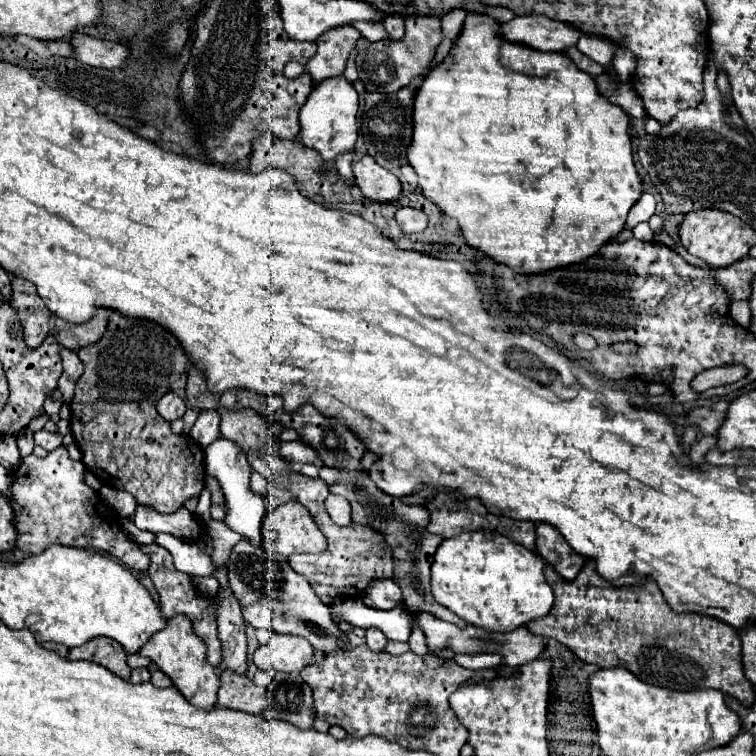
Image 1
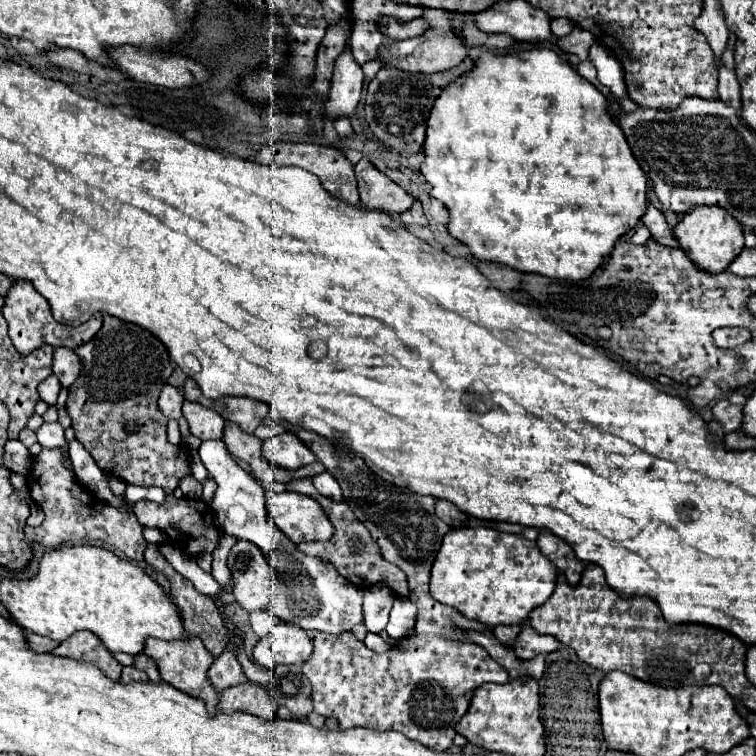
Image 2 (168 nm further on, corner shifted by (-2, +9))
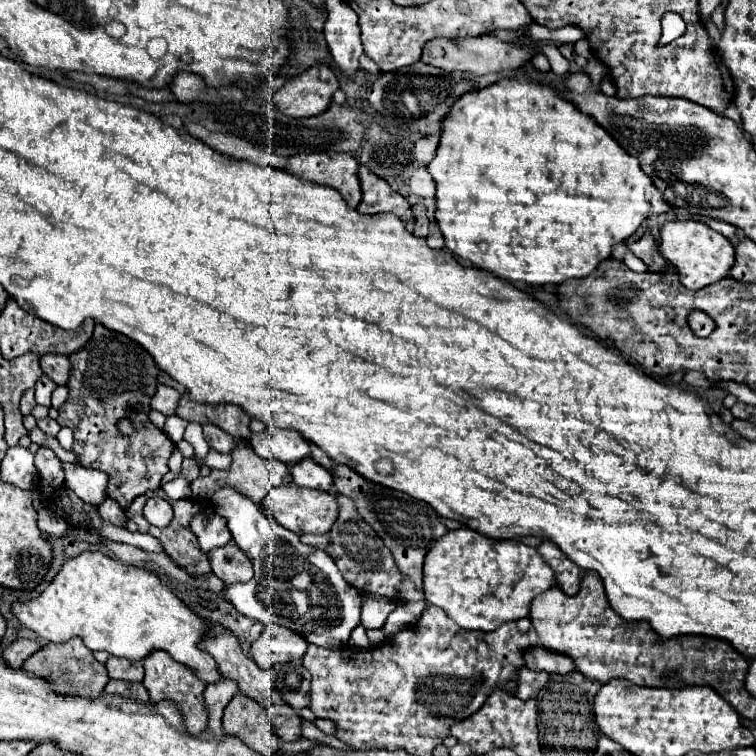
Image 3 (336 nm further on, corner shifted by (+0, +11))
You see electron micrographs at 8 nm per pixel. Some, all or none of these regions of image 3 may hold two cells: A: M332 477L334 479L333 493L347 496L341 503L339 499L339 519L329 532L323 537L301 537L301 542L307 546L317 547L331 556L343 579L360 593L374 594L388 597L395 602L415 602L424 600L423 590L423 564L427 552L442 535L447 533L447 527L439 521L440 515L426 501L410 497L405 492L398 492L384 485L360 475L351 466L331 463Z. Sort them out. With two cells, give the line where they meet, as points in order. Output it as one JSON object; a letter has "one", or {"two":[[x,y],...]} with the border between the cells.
{"A":{"two":[[349,499],[352,500],[358,514],[388,548],[395,566],[419,591],[423,592]]}}

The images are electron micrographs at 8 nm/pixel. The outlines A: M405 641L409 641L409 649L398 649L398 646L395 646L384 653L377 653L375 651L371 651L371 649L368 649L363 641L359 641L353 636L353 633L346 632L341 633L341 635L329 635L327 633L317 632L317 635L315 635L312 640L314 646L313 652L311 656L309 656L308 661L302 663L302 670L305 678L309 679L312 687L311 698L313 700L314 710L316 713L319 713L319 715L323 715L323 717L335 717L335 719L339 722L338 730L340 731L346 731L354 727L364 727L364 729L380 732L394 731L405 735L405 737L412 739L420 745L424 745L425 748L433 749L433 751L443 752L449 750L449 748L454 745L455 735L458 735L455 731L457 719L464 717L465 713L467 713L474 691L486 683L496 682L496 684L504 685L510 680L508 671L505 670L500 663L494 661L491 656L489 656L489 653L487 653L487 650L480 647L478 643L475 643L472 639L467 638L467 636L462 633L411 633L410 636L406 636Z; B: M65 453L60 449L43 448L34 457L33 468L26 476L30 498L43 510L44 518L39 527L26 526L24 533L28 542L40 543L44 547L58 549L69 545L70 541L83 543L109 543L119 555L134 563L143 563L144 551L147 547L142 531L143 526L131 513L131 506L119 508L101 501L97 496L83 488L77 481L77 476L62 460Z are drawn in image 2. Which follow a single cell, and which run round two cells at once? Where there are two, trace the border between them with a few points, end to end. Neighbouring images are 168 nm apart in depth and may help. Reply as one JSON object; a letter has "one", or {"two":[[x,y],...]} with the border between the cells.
{"A":"one","B":"one"}

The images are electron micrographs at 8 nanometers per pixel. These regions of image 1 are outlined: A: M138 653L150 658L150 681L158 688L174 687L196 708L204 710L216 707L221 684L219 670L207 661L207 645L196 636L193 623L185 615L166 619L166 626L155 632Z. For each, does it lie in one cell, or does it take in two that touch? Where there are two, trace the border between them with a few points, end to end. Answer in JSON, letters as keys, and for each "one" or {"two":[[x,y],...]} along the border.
{"A":{"two":[[152,663],[172,681],[174,686]]}}

